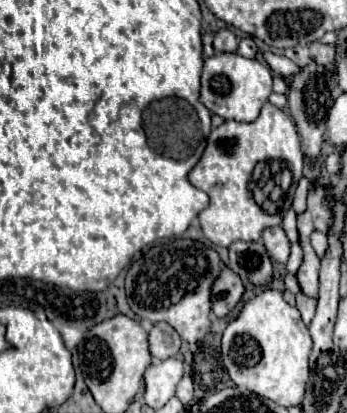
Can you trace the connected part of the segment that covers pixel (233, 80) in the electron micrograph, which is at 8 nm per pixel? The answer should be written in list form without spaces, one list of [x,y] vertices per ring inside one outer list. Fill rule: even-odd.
[[[215,54],[211,58],[205,58],[203,74],[201,74],[201,104],[213,112],[219,114],[225,120],[237,120],[237,122],[251,122],[257,118],[261,106],[267,102],[271,94],[271,68],[255,58],[245,58],[241,54]]]

